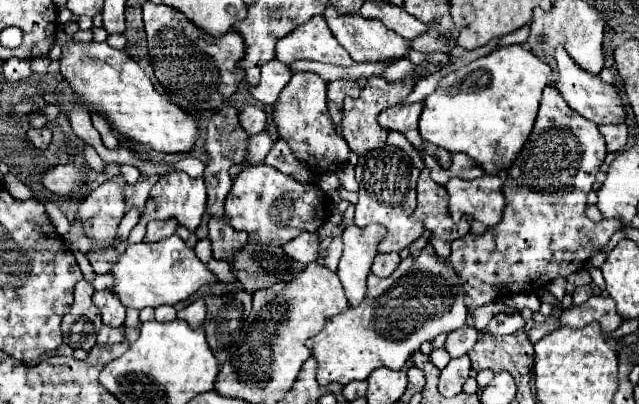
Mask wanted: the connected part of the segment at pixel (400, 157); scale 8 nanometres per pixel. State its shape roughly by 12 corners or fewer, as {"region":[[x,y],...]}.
{"region":[[390,144],[358,158],[354,224],[388,230],[400,252],[426,230],[410,222],[420,170]]}

